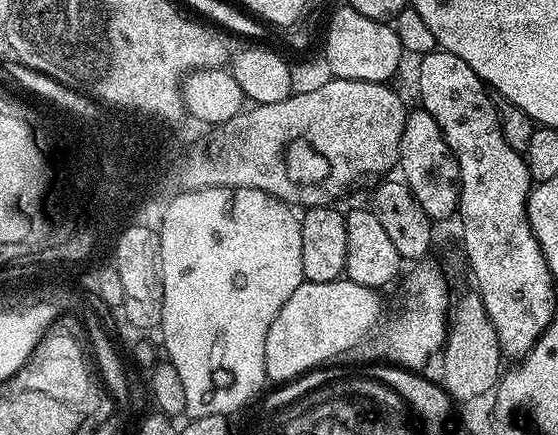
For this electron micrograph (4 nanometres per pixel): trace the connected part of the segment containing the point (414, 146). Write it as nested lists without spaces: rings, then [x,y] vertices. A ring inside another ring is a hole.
[[[423,109],[410,110],[403,129],[399,170],[403,181],[415,193],[415,201],[423,205],[430,219],[440,221],[458,214],[461,202],[461,174],[457,158],[447,145],[435,117]]]

